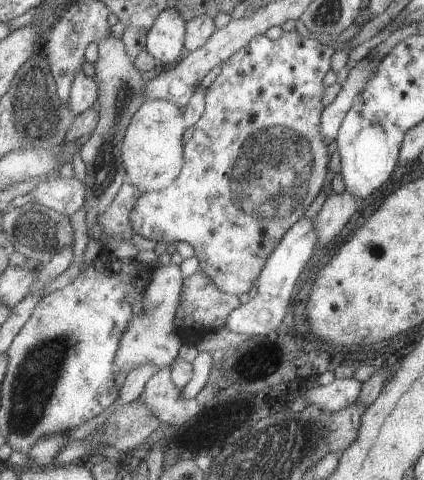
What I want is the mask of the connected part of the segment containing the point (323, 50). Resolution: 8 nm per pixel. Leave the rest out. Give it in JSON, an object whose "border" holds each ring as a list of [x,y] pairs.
{"border":[[[297,31],[283,32],[283,36],[277,41],[269,40],[265,34],[256,36],[249,41],[242,49],[233,53],[221,67],[221,73],[215,77],[215,81],[206,89],[204,101],[206,102],[203,116],[191,128],[191,134],[186,141],[185,155],[186,165],[183,165],[182,172],[167,188],[157,192],[143,192],[135,209],[131,213],[131,223],[136,234],[156,242],[163,242],[169,245],[172,250],[179,242],[187,242],[195,248],[195,256],[199,260],[198,269],[208,274],[226,293],[235,296],[245,295],[252,289],[266,266],[266,261],[271,253],[278,248],[286,232],[298,224],[299,219],[305,215],[305,209],[309,207],[317,193],[323,189],[325,173],[327,173],[327,149],[325,139],[321,133],[321,116],[323,112],[323,75],[329,71],[331,57],[336,52],[333,45],[323,45],[320,41],[311,37],[302,37]]]}

